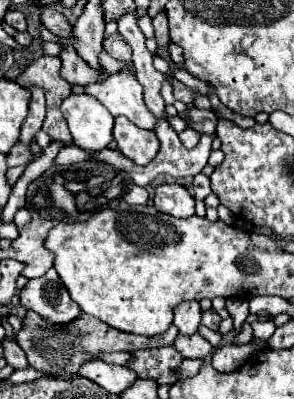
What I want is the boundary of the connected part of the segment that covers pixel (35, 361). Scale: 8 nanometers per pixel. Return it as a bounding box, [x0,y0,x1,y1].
[17,313,177,379]

